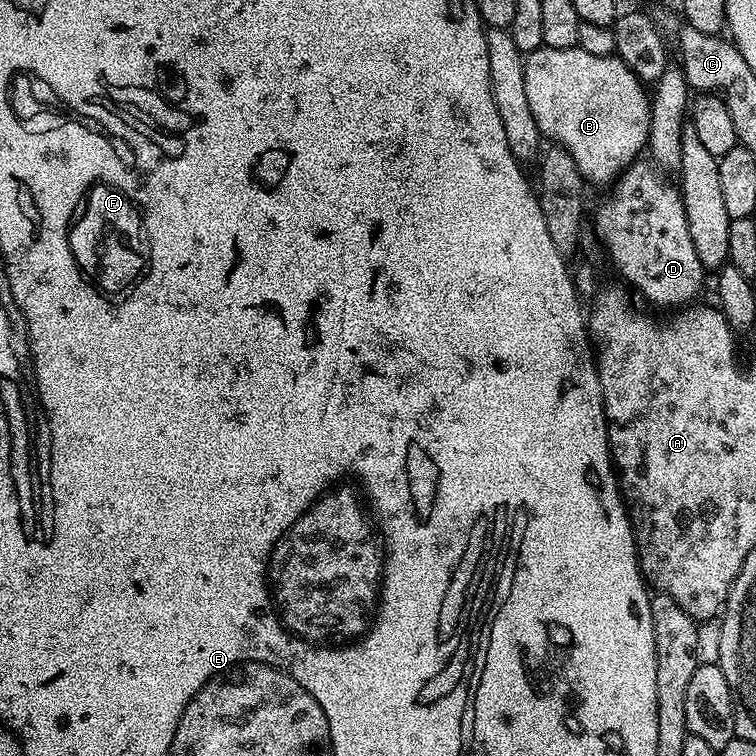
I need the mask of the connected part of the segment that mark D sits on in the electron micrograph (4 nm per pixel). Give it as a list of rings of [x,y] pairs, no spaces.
[[[651,159],[633,160],[611,181],[609,192],[592,216],[592,224],[623,283],[629,289],[637,288],[650,303],[676,310],[695,301],[692,299],[704,284],[706,269],[690,239],[680,189],[673,181],[664,180],[663,175]]]

